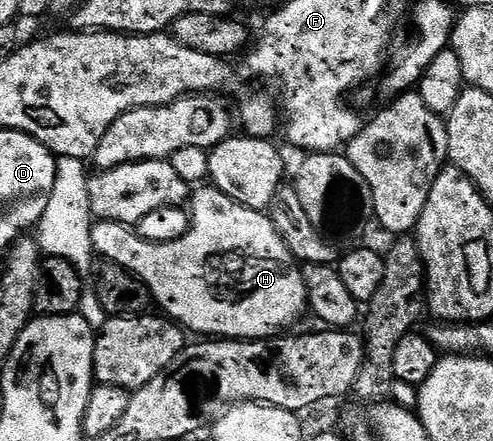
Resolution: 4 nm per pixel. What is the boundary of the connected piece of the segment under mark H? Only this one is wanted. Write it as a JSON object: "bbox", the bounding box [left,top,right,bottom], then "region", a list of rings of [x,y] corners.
{"bbox":[92,185,308,339],"region":[[[202,185],[193,192],[192,198],[189,200],[188,208],[194,214],[194,224],[187,229],[186,235],[182,235],[179,239],[170,239],[167,243],[153,243],[150,239],[141,239],[137,235],[137,230],[125,227],[122,223],[104,223],[95,222],[92,229],[92,245],[94,246],[95,256],[112,261],[116,265],[120,265],[124,269],[128,269],[136,277],[140,277],[144,281],[144,285],[148,285],[153,302],[163,307],[165,314],[173,319],[175,323],[181,325],[187,332],[193,333],[198,337],[221,337],[223,339],[269,339],[277,336],[283,329],[290,329],[294,322],[308,311],[308,302],[306,294],[305,279],[302,276],[303,268],[300,266],[294,254],[288,249],[288,245],[284,245],[284,241],[280,237],[280,233],[276,233],[274,222],[270,220],[269,214],[253,211],[244,205],[240,205],[236,201],[232,201],[225,193],[219,191],[213,185]]]}

